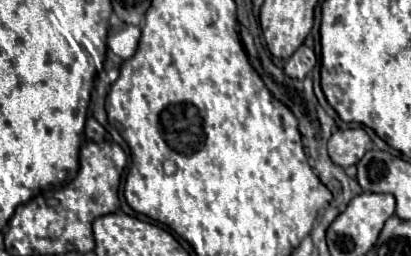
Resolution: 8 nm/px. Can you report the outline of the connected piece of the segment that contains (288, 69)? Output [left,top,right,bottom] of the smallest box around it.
[285,46,315,80]

